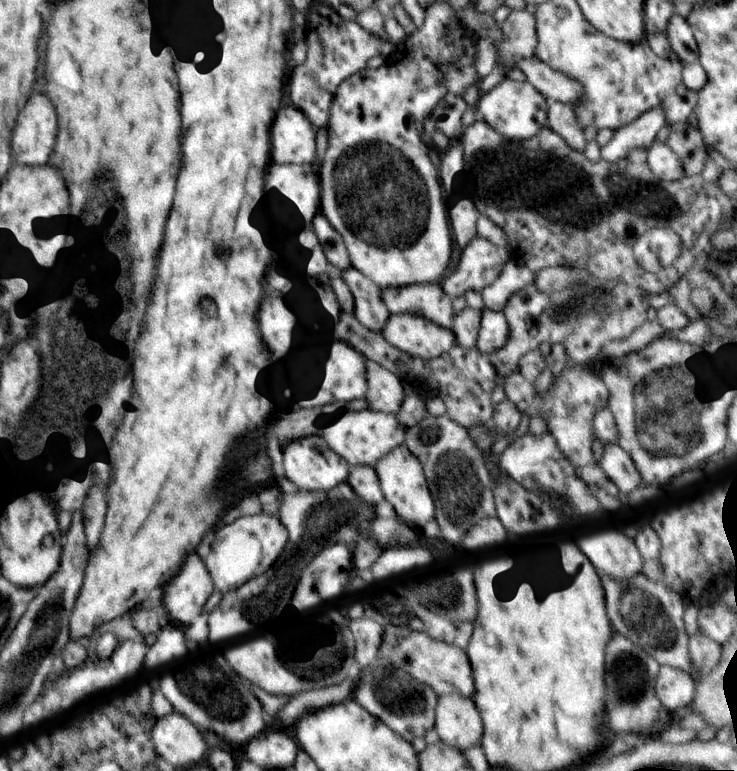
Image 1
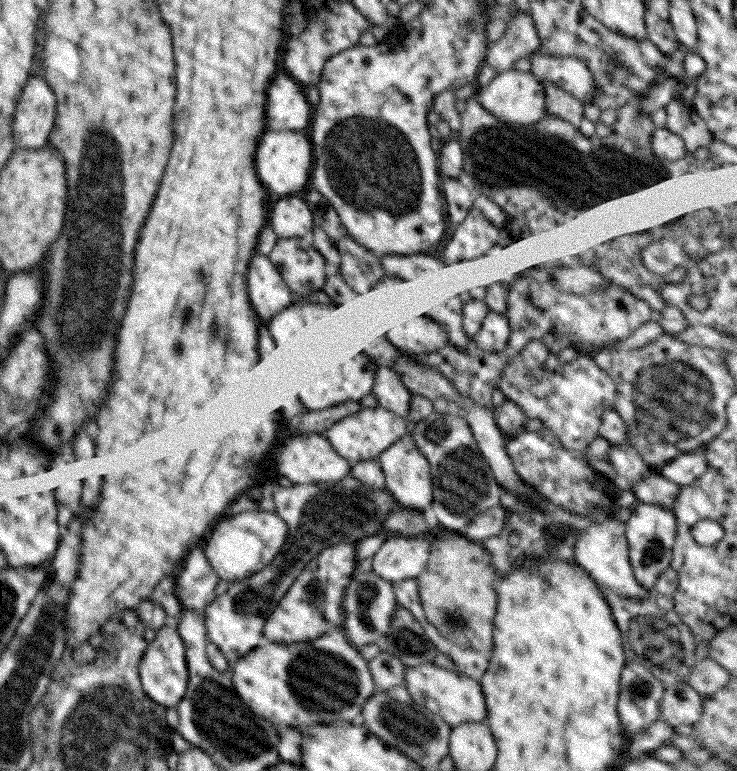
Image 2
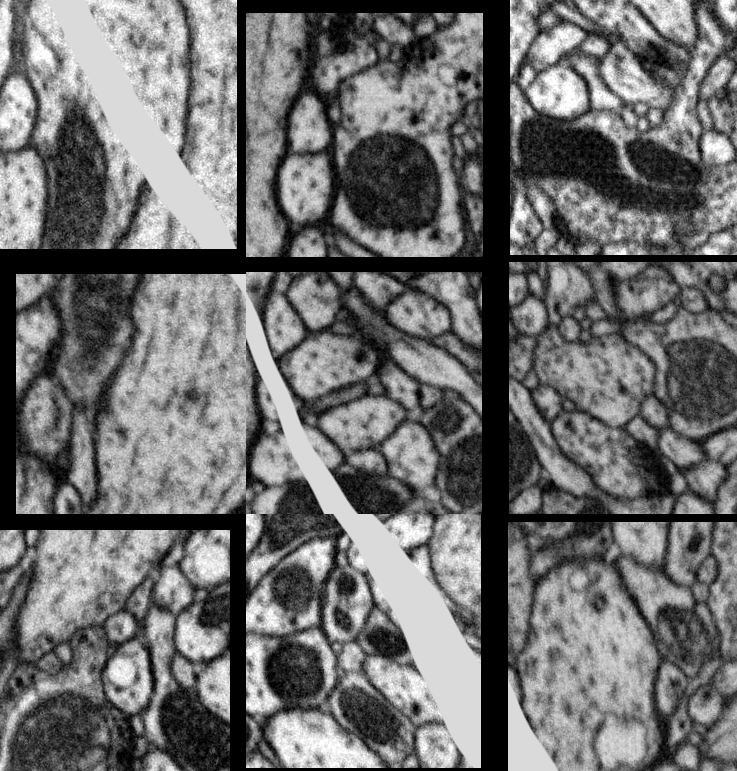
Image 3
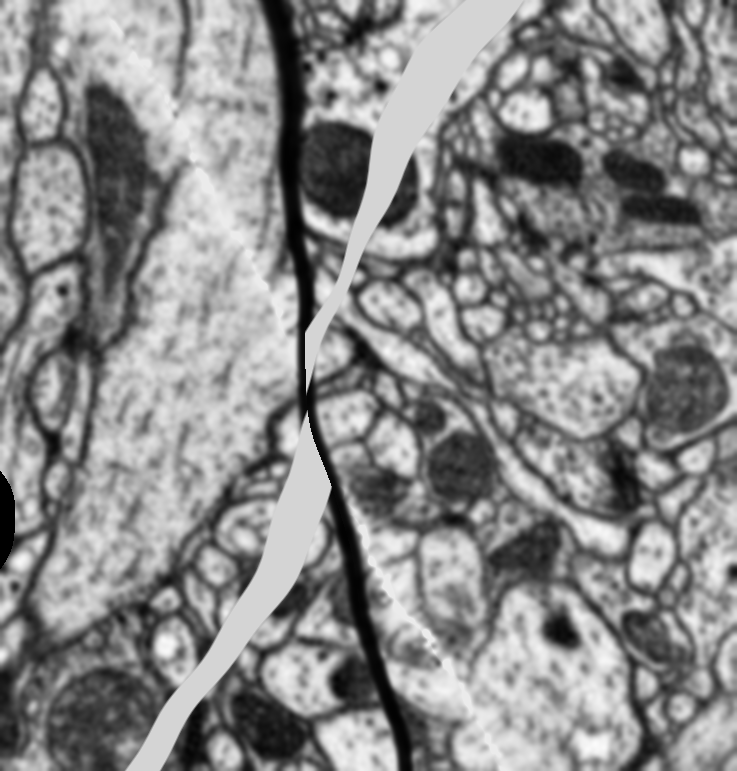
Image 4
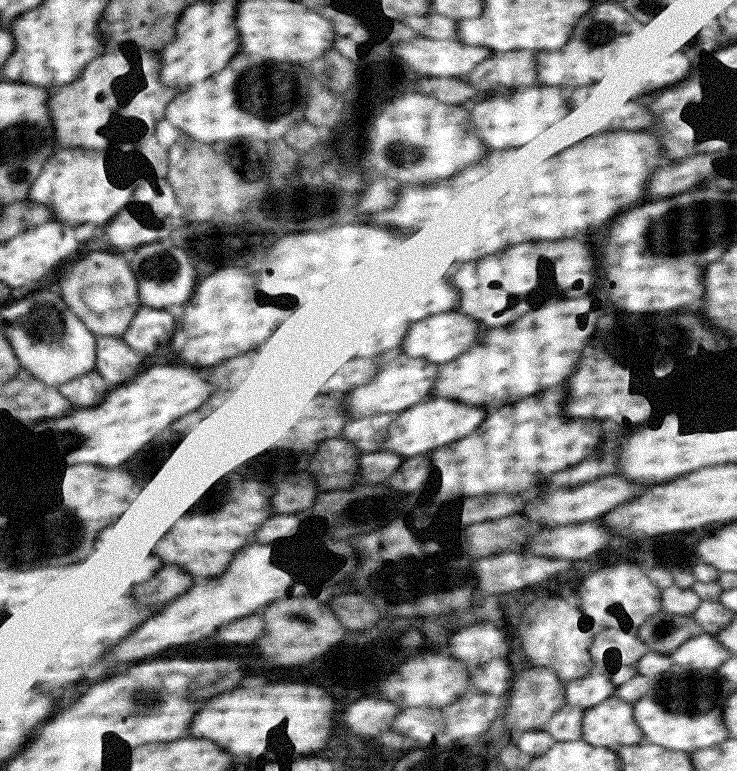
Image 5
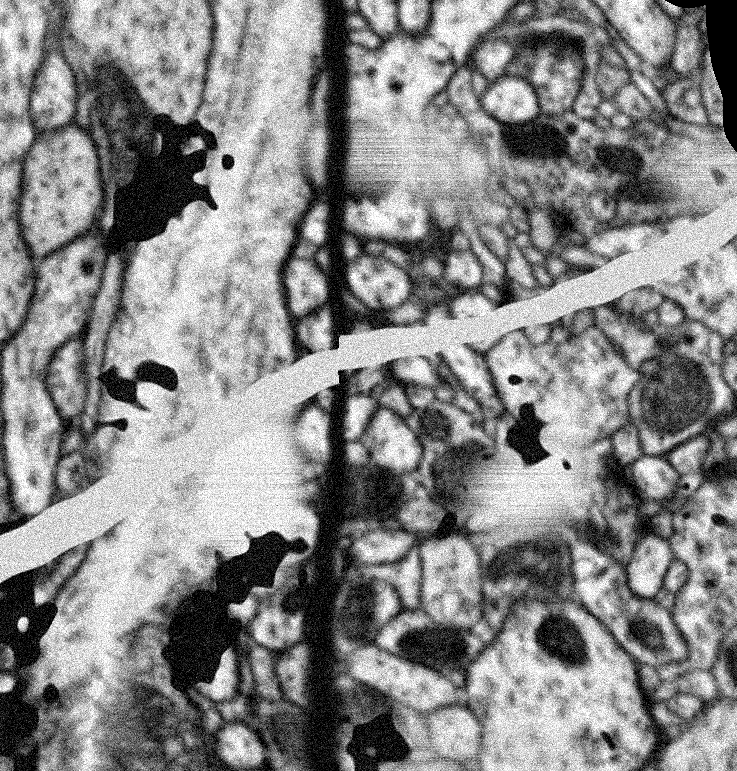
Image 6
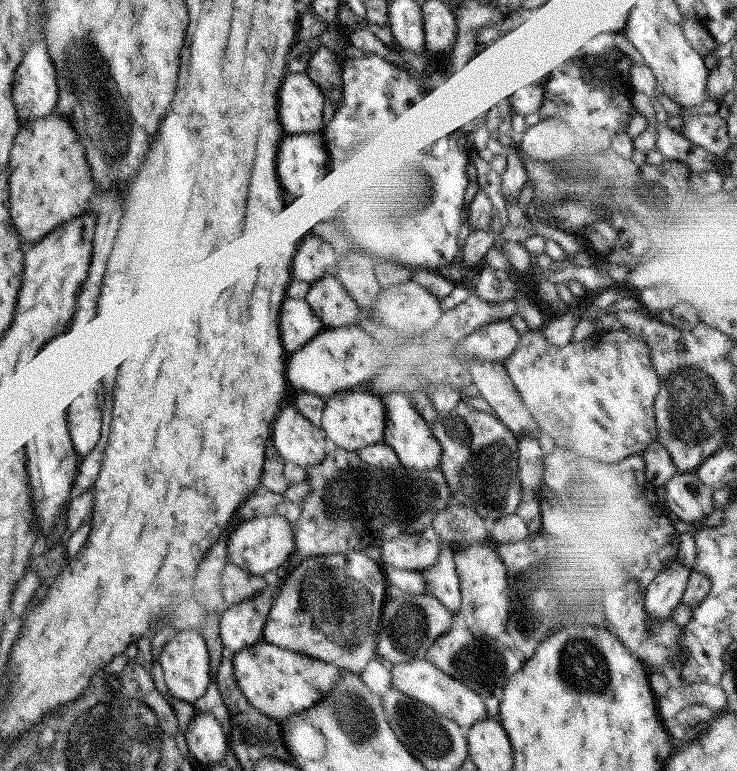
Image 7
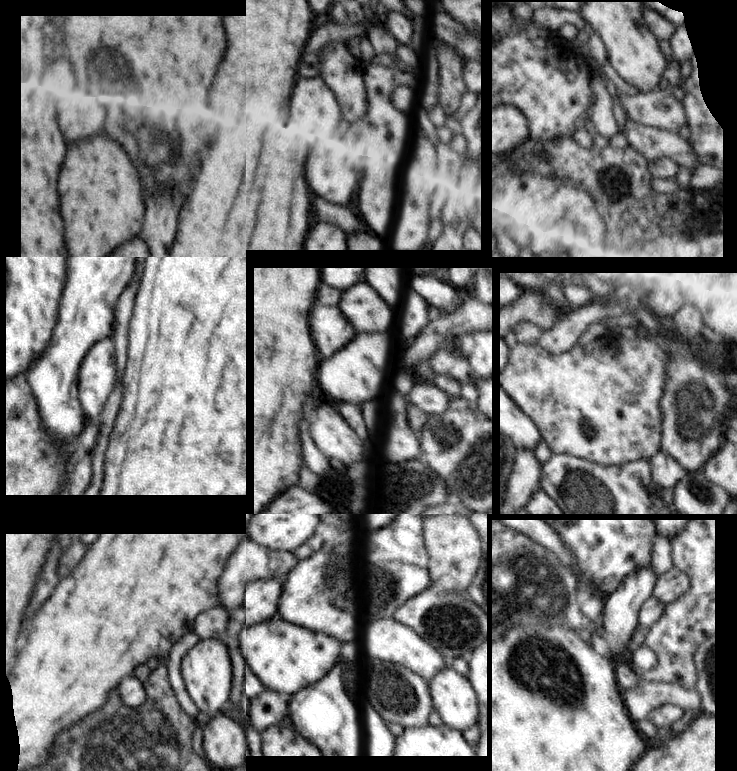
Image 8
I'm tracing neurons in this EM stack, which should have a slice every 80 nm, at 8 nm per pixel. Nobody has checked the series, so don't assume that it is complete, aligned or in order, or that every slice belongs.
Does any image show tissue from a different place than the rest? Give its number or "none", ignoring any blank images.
5

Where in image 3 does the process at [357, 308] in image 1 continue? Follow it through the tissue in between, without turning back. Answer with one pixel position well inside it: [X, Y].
[380, 289]

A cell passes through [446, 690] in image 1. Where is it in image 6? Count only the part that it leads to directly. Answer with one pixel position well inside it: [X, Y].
[405, 681]

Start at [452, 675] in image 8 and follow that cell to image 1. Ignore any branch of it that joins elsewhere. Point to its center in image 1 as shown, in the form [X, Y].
[458, 723]

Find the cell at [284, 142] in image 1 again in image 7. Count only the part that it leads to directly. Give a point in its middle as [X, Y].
[300, 99]

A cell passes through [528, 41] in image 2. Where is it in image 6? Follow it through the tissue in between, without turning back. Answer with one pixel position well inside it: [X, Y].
[492, 57]

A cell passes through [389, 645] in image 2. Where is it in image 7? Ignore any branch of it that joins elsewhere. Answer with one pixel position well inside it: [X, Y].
[487, 667]

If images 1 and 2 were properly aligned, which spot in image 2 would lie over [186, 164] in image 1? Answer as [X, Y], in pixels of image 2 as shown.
[176, 141]

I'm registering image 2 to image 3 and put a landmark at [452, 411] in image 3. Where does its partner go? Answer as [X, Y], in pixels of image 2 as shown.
[447, 424]

